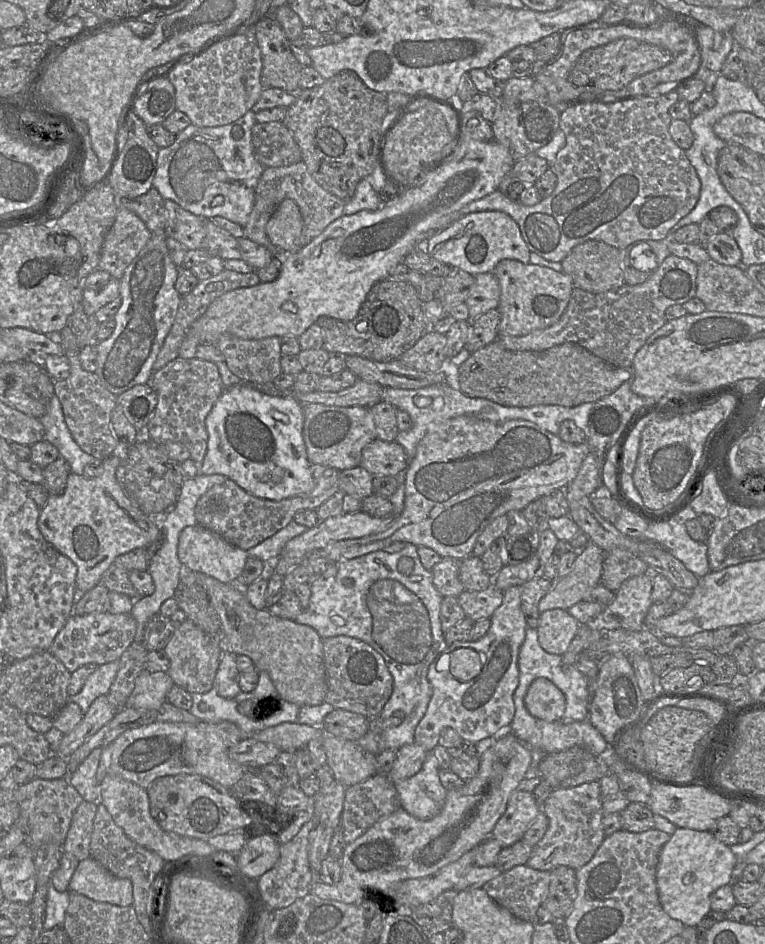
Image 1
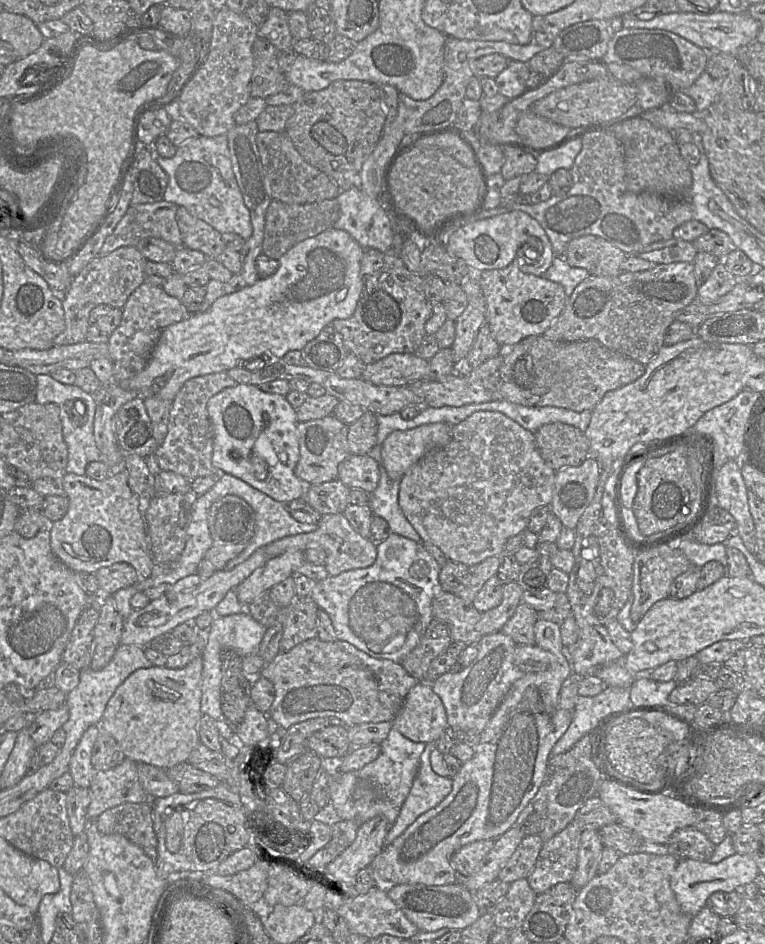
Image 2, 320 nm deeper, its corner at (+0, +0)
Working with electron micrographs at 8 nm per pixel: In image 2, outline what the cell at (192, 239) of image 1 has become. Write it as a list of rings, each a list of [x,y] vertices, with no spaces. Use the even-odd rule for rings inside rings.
[[[161,200],[150,204],[130,205],[113,232],[106,238],[99,256],[124,246],[134,246],[146,238],[160,238],[176,248],[184,247],[176,220],[178,205]]]

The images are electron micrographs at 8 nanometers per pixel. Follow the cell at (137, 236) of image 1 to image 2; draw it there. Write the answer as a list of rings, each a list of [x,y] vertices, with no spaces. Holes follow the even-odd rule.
[[[134,246],[120,247],[105,256],[98,256],[90,261],[72,279],[70,288],[62,301],[65,329],[54,339],[53,346],[72,345],[85,341],[90,325],[89,314],[96,306],[106,304],[122,309],[129,296],[144,282],[146,262],[146,258]]]

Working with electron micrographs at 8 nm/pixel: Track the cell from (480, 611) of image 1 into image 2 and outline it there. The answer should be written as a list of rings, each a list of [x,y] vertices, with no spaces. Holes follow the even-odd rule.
[[[443,592],[438,595],[433,600],[432,611],[435,619],[449,627],[453,643],[477,645],[483,637],[476,631],[481,613],[453,593]]]

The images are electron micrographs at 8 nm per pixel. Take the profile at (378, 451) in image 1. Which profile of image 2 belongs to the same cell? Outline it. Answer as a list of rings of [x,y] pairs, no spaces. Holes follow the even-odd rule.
[[[350,454],[338,466],[338,480],[350,489],[371,493],[378,486],[379,479],[379,463],[367,454]]]

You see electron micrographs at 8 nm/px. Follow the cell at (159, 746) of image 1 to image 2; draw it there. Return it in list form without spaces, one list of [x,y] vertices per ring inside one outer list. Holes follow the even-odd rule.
[[[127,757],[114,768],[96,772],[89,790],[88,824],[109,808],[151,800],[140,784],[137,762]]]

